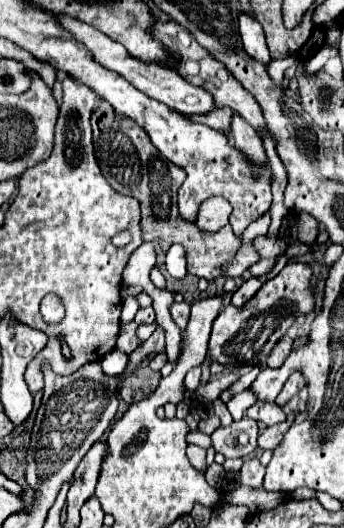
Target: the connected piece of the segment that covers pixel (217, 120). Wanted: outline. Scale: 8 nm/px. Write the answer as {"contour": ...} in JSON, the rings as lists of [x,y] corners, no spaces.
{"contour":[[[220,108],[220,110],[210,110],[210,114],[184,114],[190,122],[206,124],[222,134],[230,134],[230,122],[232,122],[234,112],[230,108]]]}

